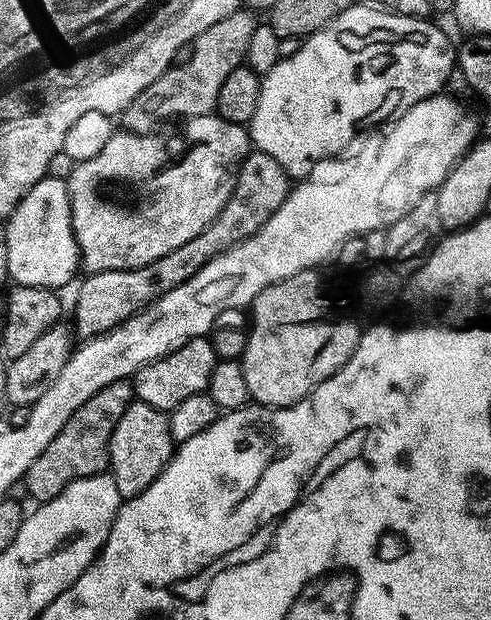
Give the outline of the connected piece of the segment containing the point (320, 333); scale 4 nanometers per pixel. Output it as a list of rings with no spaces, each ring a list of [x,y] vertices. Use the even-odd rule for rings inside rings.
[[[315,271],[299,272],[285,280],[279,280],[274,286],[262,290],[258,298],[250,305],[252,328],[247,329],[246,350],[240,357],[242,374],[246,377],[246,390],[257,405],[274,408],[291,408],[314,386],[326,382],[351,358],[360,340],[361,325],[356,325],[348,316],[343,316],[332,305],[328,292]]]

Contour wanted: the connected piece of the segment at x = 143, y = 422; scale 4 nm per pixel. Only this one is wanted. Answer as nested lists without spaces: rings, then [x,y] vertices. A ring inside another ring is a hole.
[[[133,399],[132,404],[126,406],[126,414],[122,414],[122,418],[118,418],[118,426],[114,426],[114,434],[110,438],[108,447],[108,468],[114,478],[114,486],[118,486],[120,497],[129,500],[142,494],[142,490],[146,490],[146,486],[150,486],[150,482],[154,482],[154,478],[158,478],[158,474],[162,474],[165,466],[172,461],[173,451],[174,441],[170,434],[168,413],[159,412],[154,406]]]

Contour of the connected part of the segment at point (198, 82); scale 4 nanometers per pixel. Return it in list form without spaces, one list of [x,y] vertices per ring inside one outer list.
[[[241,10],[210,26],[210,30],[206,30],[206,34],[202,34],[190,46],[187,53],[188,61],[186,56],[183,62],[177,63],[169,68],[166,74],[162,74],[162,78],[158,78],[154,86],[146,86],[146,90],[138,94],[134,102],[130,102],[130,106],[122,114],[123,131],[133,132],[139,136],[155,133],[156,123],[159,120],[170,119],[176,108],[180,108],[184,118],[215,113],[218,90],[222,90],[228,75],[244,64],[246,45],[250,42],[250,34],[254,34],[258,23],[257,17],[251,15],[255,16],[251,11]]]

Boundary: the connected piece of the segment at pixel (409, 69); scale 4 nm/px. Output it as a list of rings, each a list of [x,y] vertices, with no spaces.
[[[371,3],[352,4],[349,8],[341,7],[337,11],[336,17],[332,19],[331,24],[327,24],[322,30],[318,30],[314,35],[307,37],[299,45],[297,52],[285,55],[274,66],[274,70],[263,73],[260,81],[260,93],[258,94],[258,110],[254,110],[254,118],[250,125],[250,140],[259,151],[270,154],[278,166],[287,172],[289,177],[303,178],[307,176],[308,171],[313,168],[319,160],[325,160],[328,156],[338,156],[353,140],[357,139],[358,132],[356,127],[367,118],[372,124],[380,124],[383,120],[391,121],[397,114],[405,112],[410,106],[422,102],[428,96],[435,96],[441,91],[440,88],[448,80],[448,75],[454,72],[458,64],[458,52],[452,48],[452,40],[428,18],[418,16],[399,16],[393,12],[385,12],[382,8],[374,8]]]

